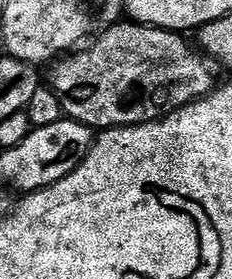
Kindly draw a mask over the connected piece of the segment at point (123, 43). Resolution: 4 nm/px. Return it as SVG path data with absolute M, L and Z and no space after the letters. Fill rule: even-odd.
M113 25L82 47L87 49L79 48L74 51L79 53L71 52L53 62L51 69L54 70L50 73L48 87L61 99L63 114L69 120L84 123L95 131L158 121L206 96L215 88L215 70L208 64L207 58L191 42L190 46L186 39L183 34L171 33L169 29L153 29L151 25Z

